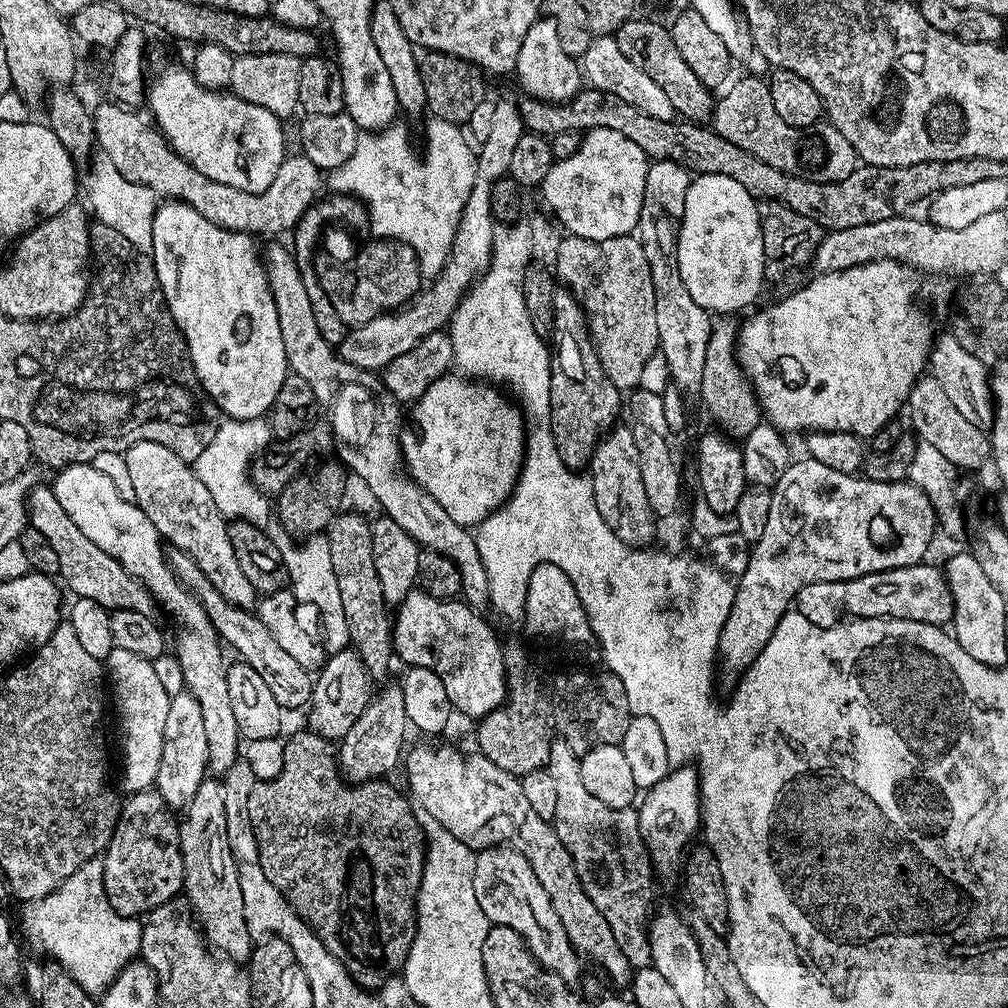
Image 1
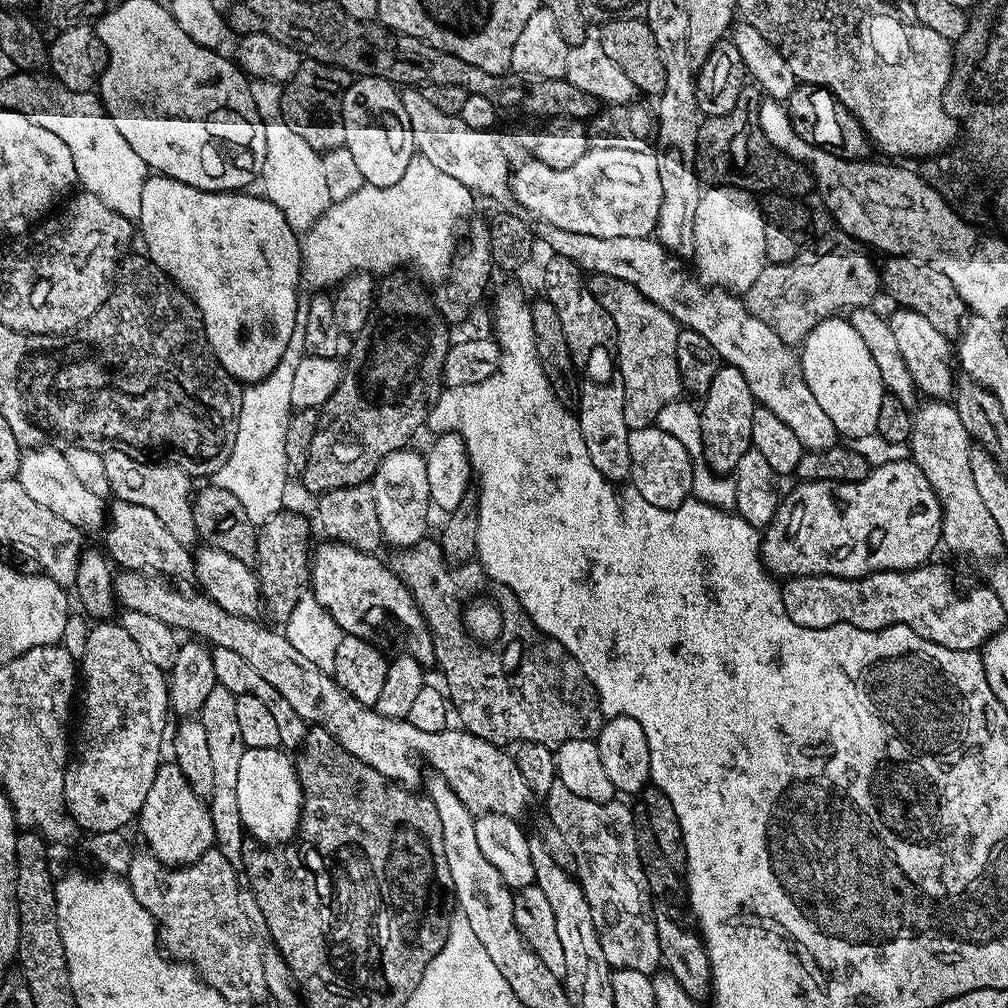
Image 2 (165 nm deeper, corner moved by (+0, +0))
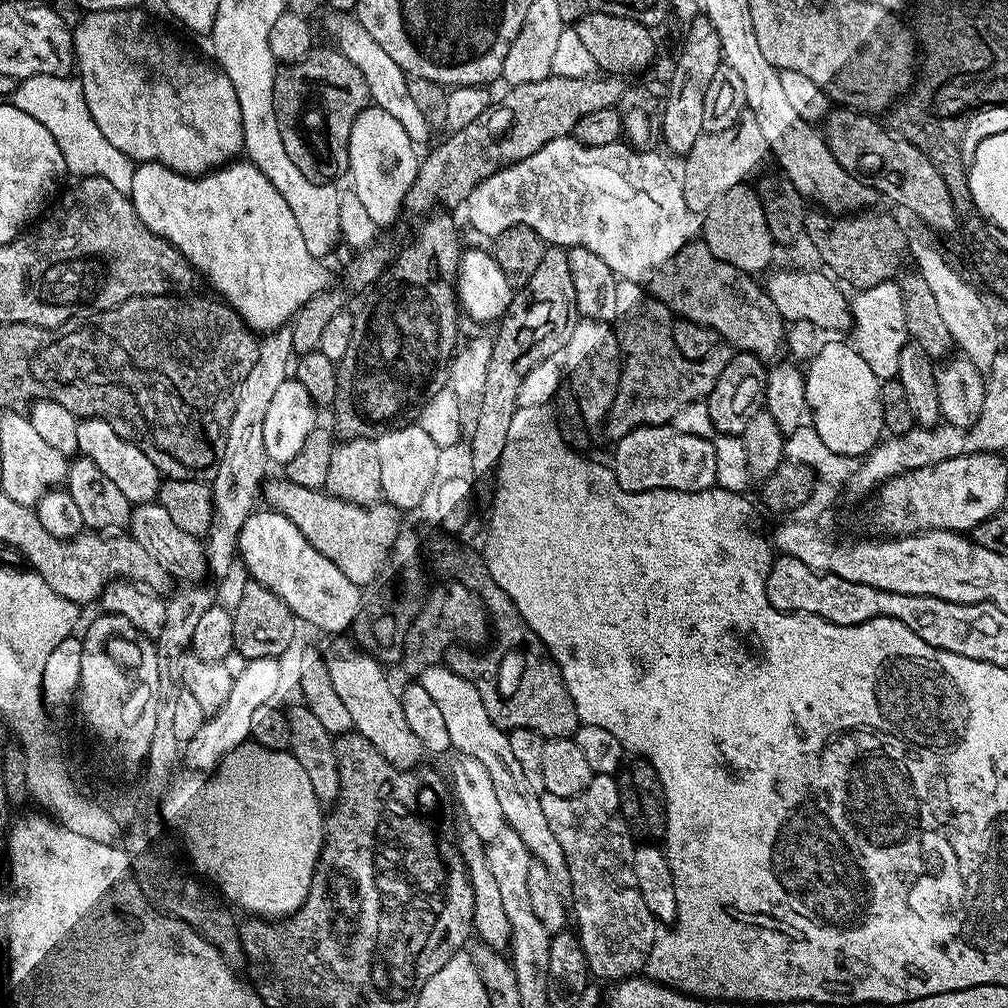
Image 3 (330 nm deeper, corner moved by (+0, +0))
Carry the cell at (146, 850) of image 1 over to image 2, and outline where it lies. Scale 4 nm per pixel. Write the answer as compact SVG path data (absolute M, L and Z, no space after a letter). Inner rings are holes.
M175 762L161 763L150 794L142 802L138 817L140 832L144 835L147 851L169 866L193 864L216 844L214 822L211 821L209 805L205 797L194 792L186 776Z

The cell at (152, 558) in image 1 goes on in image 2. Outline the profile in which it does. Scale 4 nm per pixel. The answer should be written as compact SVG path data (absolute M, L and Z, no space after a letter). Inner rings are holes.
M54 446L27 449L21 455L17 480L34 502L41 503L46 510L53 511L76 528L82 530L97 528L98 530L105 525L108 514L106 502L87 490L86 486L83 486L82 482L75 477L61 449Z

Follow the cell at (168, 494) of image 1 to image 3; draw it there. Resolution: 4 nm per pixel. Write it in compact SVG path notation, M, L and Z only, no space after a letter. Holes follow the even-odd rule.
M89 416L81 419L77 428L79 455L90 458L90 462L94 462L94 466L98 466L98 470L102 470L102 474L106 474L106 478L110 478L110 482L114 482L114 486L118 486L122 494L126 494L129 504L135 506L157 499L162 475L160 476L159 470L156 469L156 460L146 458L146 454L142 454L136 444L122 439L114 430L114 426L110 426L105 420Z

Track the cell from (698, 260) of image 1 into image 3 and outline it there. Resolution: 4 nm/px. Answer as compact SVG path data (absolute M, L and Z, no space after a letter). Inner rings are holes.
M751 187L730 189L722 199L707 209L704 218L703 243L707 244L714 255L722 258L722 262L749 274L757 274L756 272L760 271L763 273L769 267L767 264L772 260L774 245L770 230L766 230L762 206Z

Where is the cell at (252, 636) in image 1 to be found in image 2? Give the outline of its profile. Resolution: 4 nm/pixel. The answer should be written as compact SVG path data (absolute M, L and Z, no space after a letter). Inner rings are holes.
M116 500L113 505L102 534L104 534L104 544L108 547L107 555L116 564L120 563L121 569L159 574L172 582L193 579L194 556L189 545L178 542L178 538L174 538L174 534L170 534L170 530L162 526L158 514L146 510L146 506L138 506L134 502L125 500Z

